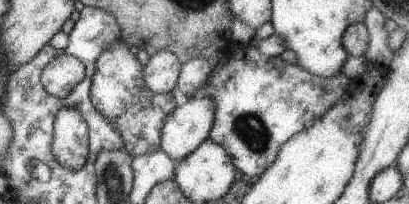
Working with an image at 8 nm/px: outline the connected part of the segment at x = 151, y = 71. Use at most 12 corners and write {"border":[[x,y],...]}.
{"border":[[169,50],[143,66],[145,85],[171,93],[181,65]]}

